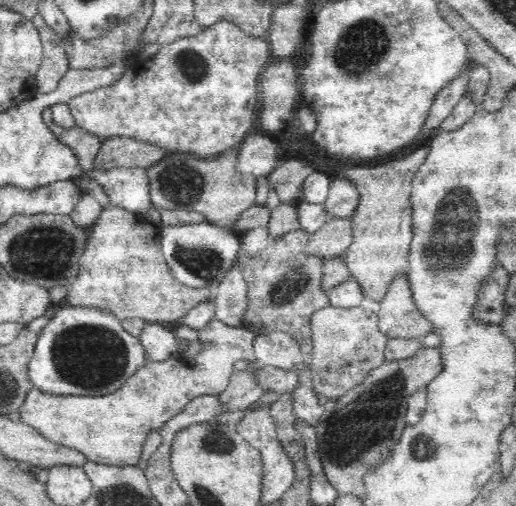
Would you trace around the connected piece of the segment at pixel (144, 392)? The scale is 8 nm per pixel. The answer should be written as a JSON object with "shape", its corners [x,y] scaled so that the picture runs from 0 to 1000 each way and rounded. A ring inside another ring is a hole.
{"shape":[[[415,626],[399,646],[384,652],[391,690],[380,706],[362,713],[349,713],[345,706],[328,713],[291,713],[271,725],[234,769],[200,785],[112,783],[64,767],[35,808],[41,834],[105,875],[155,891],[171,913],[266,921],[291,852],[308,854],[314,840],[345,820],[376,785],[422,785],[434,777],[457,735],[453,721],[465,711],[479,713],[486,731],[510,723],[492,700],[496,664],[473,644],[442,646]]]}

